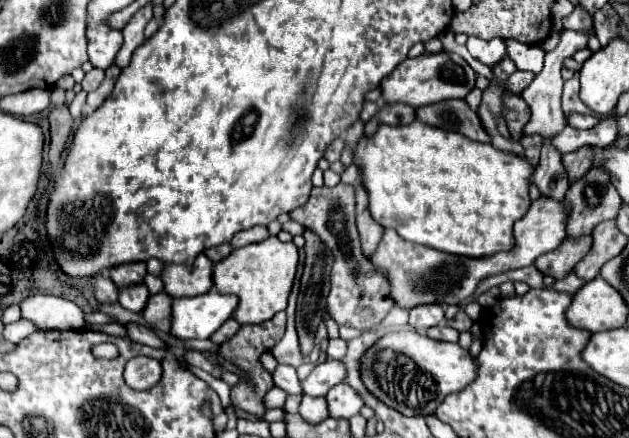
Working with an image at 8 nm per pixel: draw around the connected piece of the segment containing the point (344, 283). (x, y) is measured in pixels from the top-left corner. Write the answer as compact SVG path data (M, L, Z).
M338 183L336 187L314 187L306 205L296 207L296 211L288 213L292 221L298 221L306 229L314 231L322 243L332 251L334 265L330 273L330 295L328 295L328 311L336 319L338 325L350 325L360 331L374 329L388 311L396 305L390 297L390 281L384 273L380 273L372 261L362 253L360 235L356 229L356 201L354 187L348 183Z

